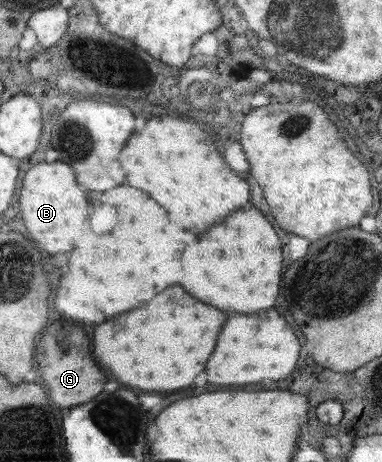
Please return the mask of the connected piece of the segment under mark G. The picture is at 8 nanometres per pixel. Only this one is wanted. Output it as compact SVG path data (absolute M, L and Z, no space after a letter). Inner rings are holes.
M74 324L46 328L34 350L34 360L38 364L38 370L42 372L42 380L46 382L50 400L56 402L60 408L71 408L76 404L83 404L84 400L90 400L92 396L102 392L102 386L106 382L106 376L100 372L100 368L92 360L88 338L84 336L82 328ZM54 334L56 334L56 346L54 346Z

